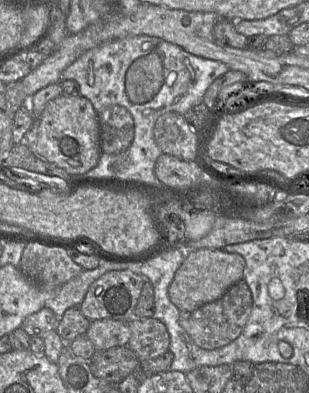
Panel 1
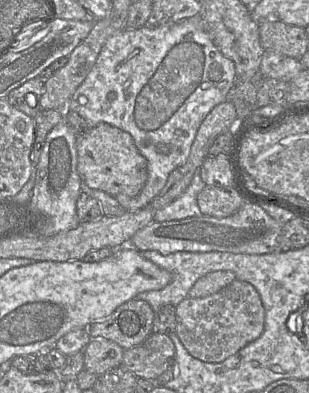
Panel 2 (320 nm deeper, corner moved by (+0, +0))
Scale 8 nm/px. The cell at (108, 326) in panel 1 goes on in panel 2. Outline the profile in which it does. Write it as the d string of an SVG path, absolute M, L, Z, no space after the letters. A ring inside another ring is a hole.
M103 337L92 338L84 353L84 369L102 375L112 368L122 366L124 349L117 343Z

